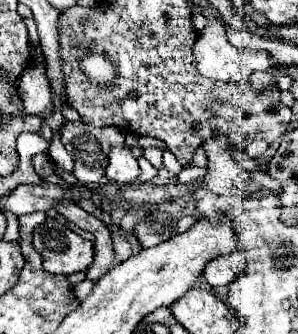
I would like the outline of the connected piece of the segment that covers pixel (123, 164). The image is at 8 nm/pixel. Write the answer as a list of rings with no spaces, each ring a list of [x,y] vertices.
[[[112,146],[110,156],[108,156],[108,168],[106,168],[106,178],[114,182],[134,182],[140,174],[138,160],[132,156],[130,148],[124,146]]]

